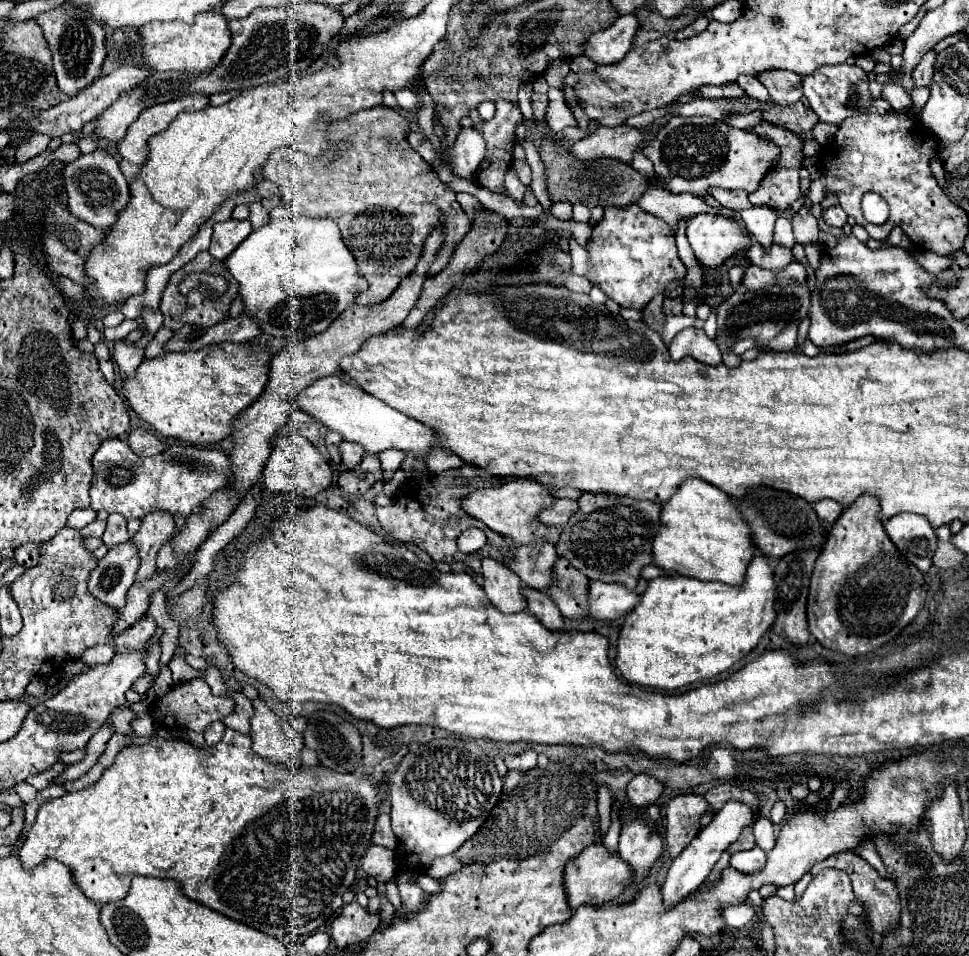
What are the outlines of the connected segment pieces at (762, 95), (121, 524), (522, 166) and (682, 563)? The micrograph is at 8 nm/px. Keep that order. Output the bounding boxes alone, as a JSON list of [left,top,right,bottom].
[[738,76,770,100],[102,514,130,548],[513,160,532,186],[652,476,754,584]]

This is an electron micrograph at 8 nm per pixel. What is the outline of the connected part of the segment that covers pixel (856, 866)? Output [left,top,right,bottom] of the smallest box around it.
[794,852,900,934]

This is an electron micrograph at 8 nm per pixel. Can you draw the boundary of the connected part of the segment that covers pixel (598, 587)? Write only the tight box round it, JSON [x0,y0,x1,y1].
[588,580,640,620]

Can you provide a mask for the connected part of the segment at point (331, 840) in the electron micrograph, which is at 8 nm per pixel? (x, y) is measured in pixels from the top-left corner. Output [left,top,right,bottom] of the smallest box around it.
[20,730,388,938]

